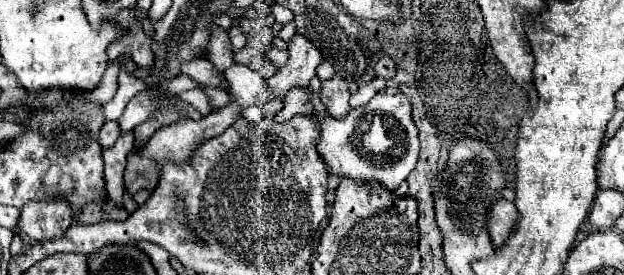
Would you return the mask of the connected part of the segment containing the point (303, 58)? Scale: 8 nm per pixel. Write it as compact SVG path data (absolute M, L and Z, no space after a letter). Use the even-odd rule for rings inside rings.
M294 34L288 42L290 60L286 66L278 68L272 78L268 78L268 98L282 100L292 86L308 86L308 82L316 76L316 66L322 64L322 54L314 44L310 44L304 36Z

